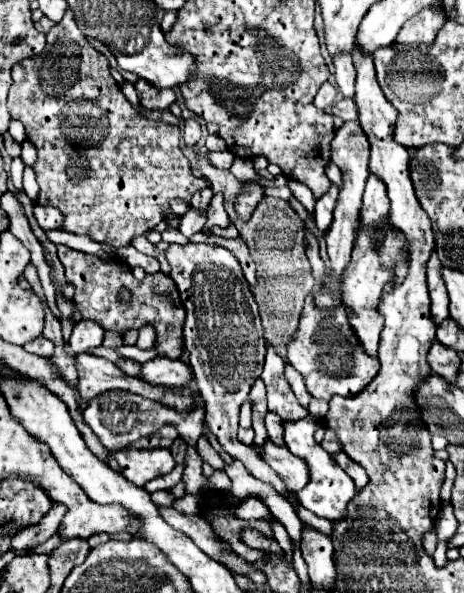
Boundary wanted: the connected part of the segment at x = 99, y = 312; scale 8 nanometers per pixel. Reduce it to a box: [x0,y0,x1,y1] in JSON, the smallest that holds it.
[58,247,186,359]

